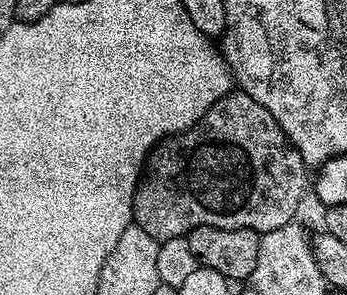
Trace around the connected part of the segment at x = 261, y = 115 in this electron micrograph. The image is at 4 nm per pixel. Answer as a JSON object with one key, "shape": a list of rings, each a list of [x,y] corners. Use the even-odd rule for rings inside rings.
{"shape":[[[232,91],[226,93],[217,103],[213,103],[210,111],[194,127],[185,130],[184,133],[168,137],[166,141],[159,142],[151,150],[151,155],[146,160],[145,172],[139,178],[139,186],[135,189],[133,221],[145,231],[149,231],[149,235],[153,235],[158,242],[168,241],[174,237],[186,237],[197,227],[205,227],[206,225],[225,227],[226,229],[248,229],[262,235],[277,227],[292,224],[296,220],[295,212],[298,211],[299,204],[302,203],[306,193],[309,193],[309,166],[301,159],[297,147],[293,147],[293,143],[287,138],[285,131],[281,131],[277,119],[273,119],[273,115],[269,115],[269,111],[265,111],[265,107],[261,103],[257,103],[257,99],[253,99],[248,93]]]}

